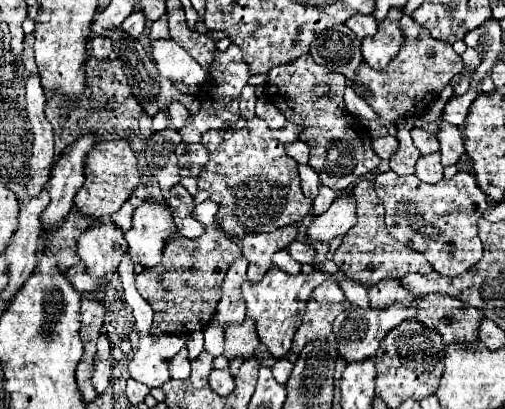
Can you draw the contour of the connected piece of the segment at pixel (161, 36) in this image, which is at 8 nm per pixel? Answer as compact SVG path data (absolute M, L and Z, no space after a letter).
M161 16L159 20L155 20L151 24L151 32L149 32L151 42L155 40L167 40L169 38L169 30L167 30L167 16Z

